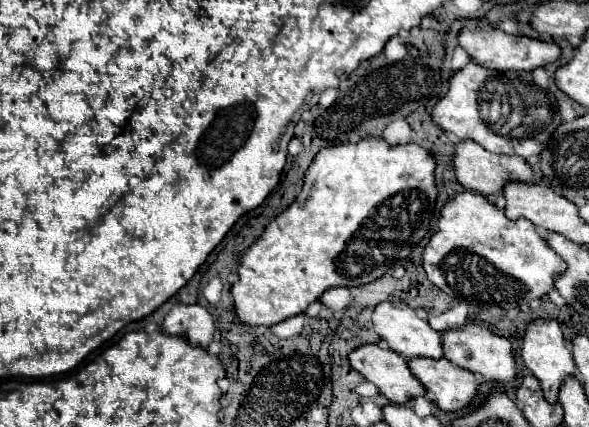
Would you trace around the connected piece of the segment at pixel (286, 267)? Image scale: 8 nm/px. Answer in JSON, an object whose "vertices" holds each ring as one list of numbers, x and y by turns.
{"vertices":[[369,137,369,139,359,139,359,141,349,141,343,145,335,145,335,147,327,147,321,149,317,153,317,157,313,159,307,175,305,175,305,185,303,191,299,193,297,201,291,203,275,221,271,221,267,225,267,229,263,231,263,235,249,247,249,251,241,257,241,267,239,267,239,281,231,287,233,299,235,299,235,313,237,317,247,323,247,325,265,325,271,327,287,317,299,315,303,313,311,303,315,303,327,289,333,287,357,287,357,285,365,285,371,283,375,279,379,279,381,275,385,275,395,261,407,259,411,249,431,231,433,227,433,209,435,209,435,201,437,201,437,187,435,187,435,155,417,145,417,143,405,143,405,145,389,145,385,139,377,139,377,137]]}

